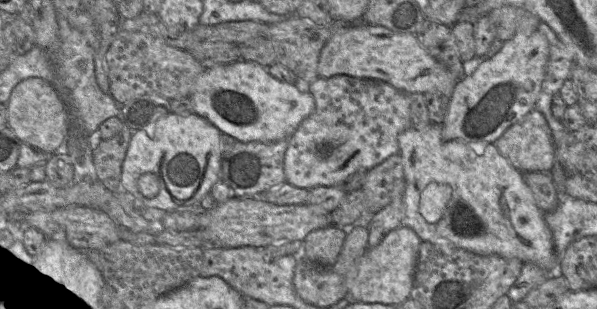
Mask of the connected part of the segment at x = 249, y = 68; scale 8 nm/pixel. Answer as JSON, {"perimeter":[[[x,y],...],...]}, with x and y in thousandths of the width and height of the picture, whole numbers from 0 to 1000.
{"perimeter":[[[409,194],[343,220],[323,275],[318,320],[327,369],[347,385],[372,430],[404,460],[484,450],[503,398],[528,353],[526,317],[518,298],[504,298],[492,272],[459,252],[447,217]]]}

